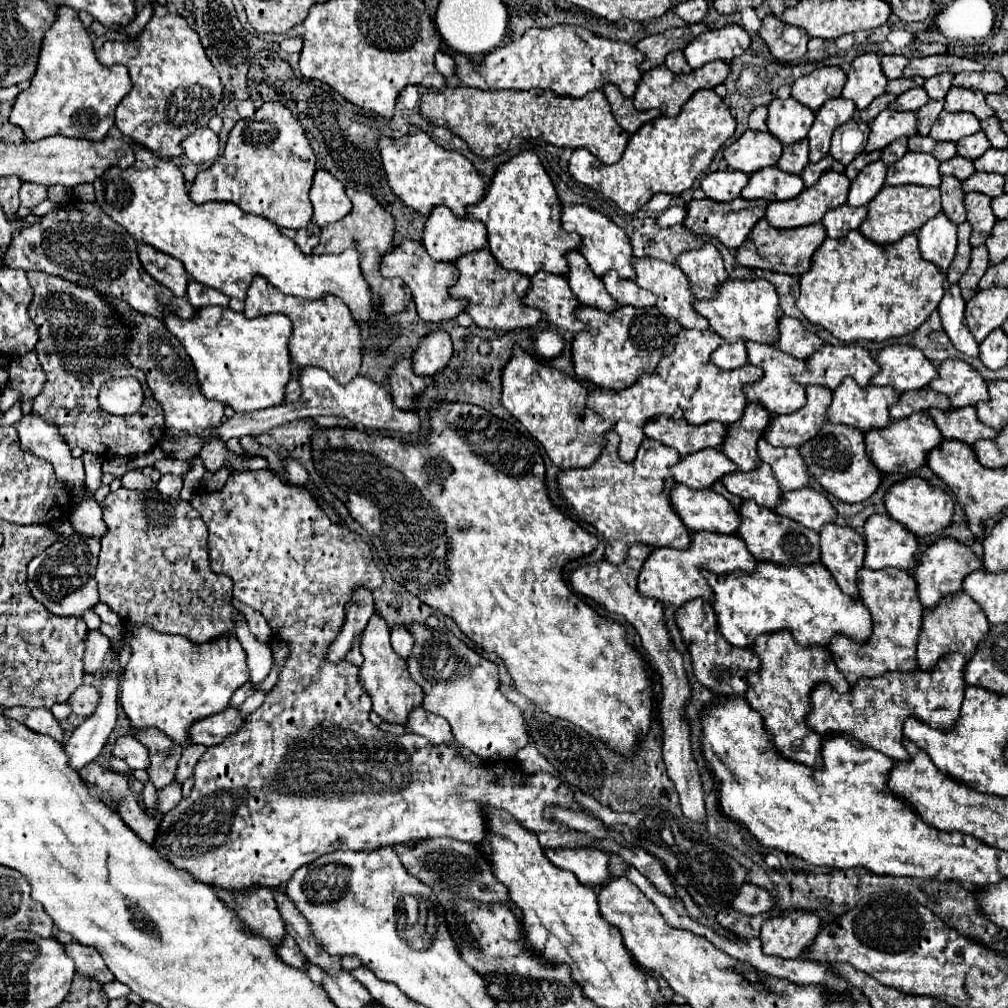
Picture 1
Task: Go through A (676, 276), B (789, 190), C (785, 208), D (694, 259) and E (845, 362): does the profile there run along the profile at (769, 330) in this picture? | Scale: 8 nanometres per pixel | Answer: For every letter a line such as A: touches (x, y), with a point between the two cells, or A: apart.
A: touches (701, 315)
B: apart
C: apart
D: touches (716, 293)
E: apart

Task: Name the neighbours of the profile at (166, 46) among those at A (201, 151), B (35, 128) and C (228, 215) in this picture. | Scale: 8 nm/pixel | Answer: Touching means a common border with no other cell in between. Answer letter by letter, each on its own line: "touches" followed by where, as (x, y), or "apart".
A: touches (190, 134)
B: touches (128, 75)
C: touches (151, 151)

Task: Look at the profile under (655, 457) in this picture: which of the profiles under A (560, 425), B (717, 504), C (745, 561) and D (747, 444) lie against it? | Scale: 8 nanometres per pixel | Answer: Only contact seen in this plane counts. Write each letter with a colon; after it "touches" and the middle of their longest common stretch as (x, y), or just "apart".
A: touches (597, 457)
B: touches (675, 510)
C: touches (676, 548)
D: apart

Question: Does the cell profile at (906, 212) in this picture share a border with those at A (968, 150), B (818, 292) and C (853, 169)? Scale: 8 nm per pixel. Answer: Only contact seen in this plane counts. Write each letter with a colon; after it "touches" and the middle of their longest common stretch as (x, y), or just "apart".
A: apart
B: touches (886, 244)
C: apart

